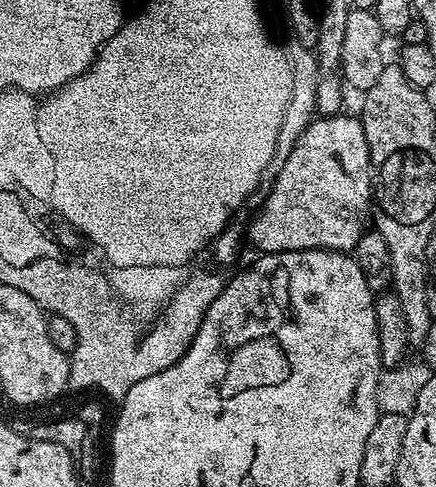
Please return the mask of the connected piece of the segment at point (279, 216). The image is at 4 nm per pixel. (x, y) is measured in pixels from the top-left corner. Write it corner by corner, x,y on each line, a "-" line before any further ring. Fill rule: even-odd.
339,113
315,118
300,137
279,175
274,178
274,187
258,215
250,223
248,243
258,253
275,255
285,251
331,250
343,253
357,248
366,231
364,204
373,194
373,176
370,169
370,150
361,120
357,116

